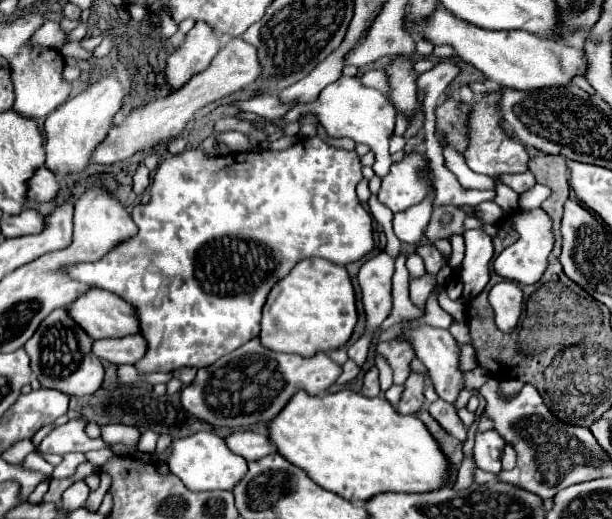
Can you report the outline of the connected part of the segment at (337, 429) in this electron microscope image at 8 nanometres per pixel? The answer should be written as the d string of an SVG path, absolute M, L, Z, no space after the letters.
M299 389L291 401L281 409L281 413L267 423L269 441L277 447L291 465L299 465L317 485L327 491L341 495L347 501L361 503L369 497L383 491L397 493L425 493L439 489L447 483L447 459L441 453L437 441L429 435L427 427L419 417L399 415L395 407L383 397L363 397L349 389L325 395L309 395L305 389Z

